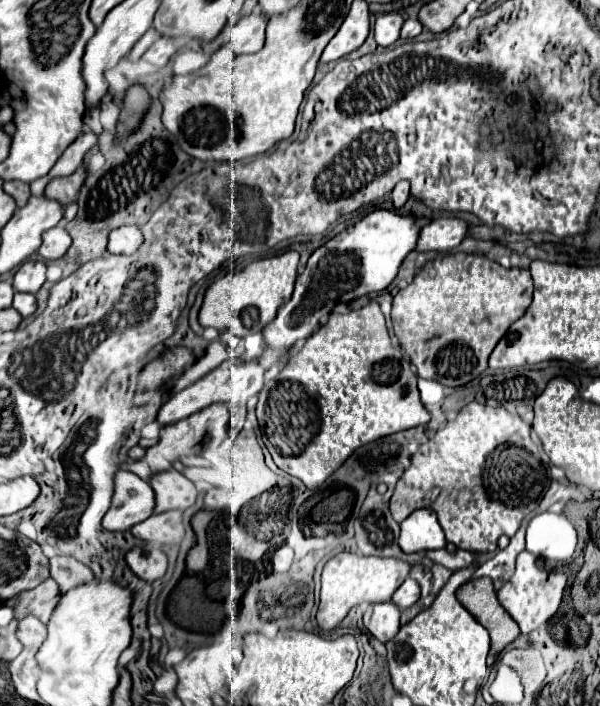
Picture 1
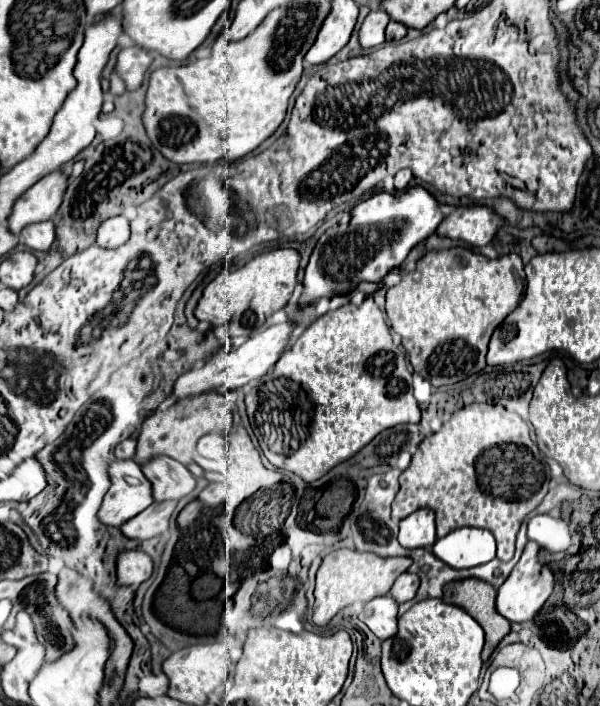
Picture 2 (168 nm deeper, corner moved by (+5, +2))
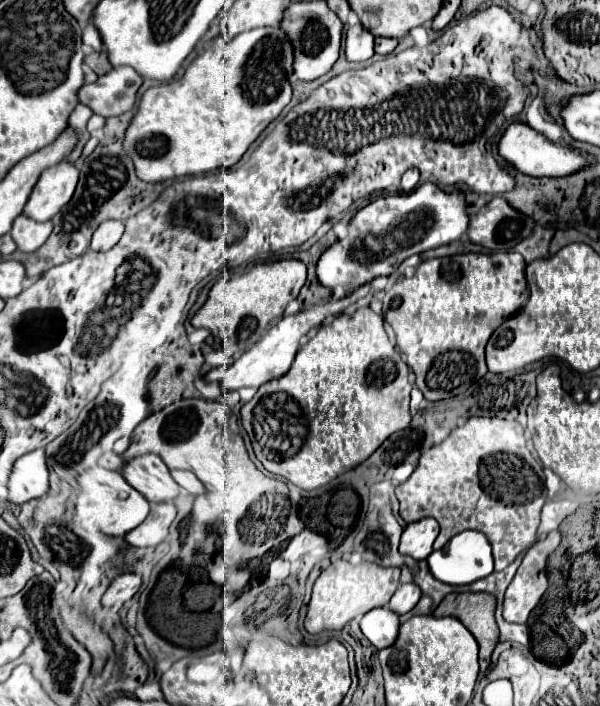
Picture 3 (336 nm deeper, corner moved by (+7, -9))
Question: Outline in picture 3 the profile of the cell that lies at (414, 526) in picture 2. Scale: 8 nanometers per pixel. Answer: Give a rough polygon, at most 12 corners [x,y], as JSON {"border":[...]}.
{"border":[[432,517],[406,525],[400,553],[426,559],[438,537]]}

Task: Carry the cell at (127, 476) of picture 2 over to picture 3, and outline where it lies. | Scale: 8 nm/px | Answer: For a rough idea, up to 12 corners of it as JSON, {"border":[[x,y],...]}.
{"border":[[120,471],[78,477],[100,531],[124,537],[150,503]]}

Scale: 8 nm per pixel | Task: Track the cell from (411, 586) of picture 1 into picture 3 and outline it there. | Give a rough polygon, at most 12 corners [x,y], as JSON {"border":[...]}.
{"border":[[400,585],[388,607],[398,615],[420,601],[420,587]]}

